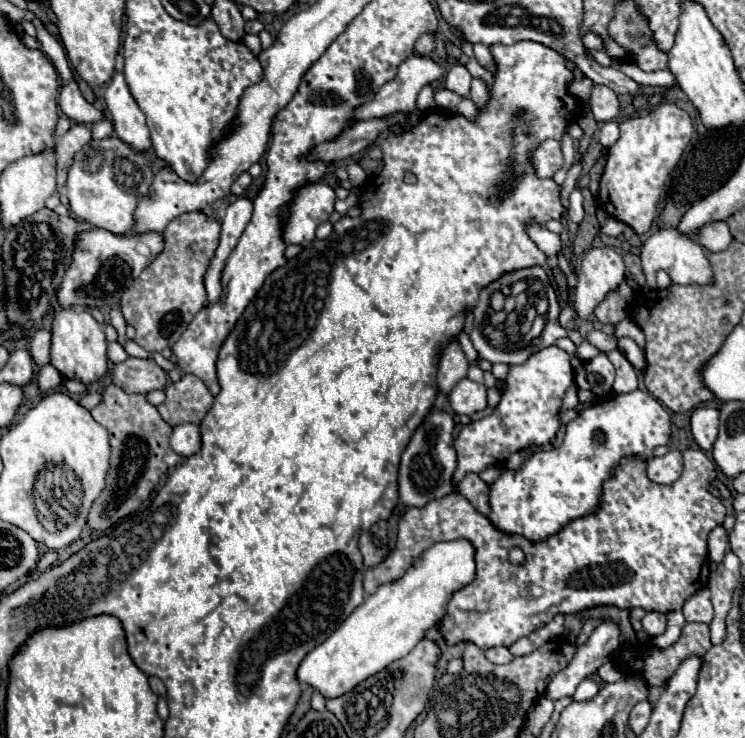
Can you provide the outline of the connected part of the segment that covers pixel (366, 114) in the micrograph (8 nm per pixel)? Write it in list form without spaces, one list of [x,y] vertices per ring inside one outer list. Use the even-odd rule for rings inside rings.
[[[411,56],[407,58],[401,66],[399,66],[399,72],[397,72],[397,78],[383,84],[381,90],[375,94],[375,98],[367,104],[361,104],[359,108],[355,108],[353,112],[353,118],[349,120],[349,124],[353,122],[359,122],[359,120],[373,120],[373,118],[385,118],[389,114],[395,114],[395,112],[415,112],[417,106],[415,106],[415,100],[417,100],[417,94],[421,92],[423,86],[427,86],[429,82],[435,82],[439,78],[443,78],[445,74],[445,68],[441,62],[437,60],[431,60],[427,56]]]

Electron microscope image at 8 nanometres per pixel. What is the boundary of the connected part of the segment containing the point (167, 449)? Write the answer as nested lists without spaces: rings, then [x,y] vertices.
[[[109,384],[101,392],[101,402],[91,410],[91,416],[107,428],[111,442],[111,464],[105,478],[105,488],[93,502],[87,524],[93,532],[103,532],[117,524],[127,514],[135,512],[159,484],[159,480],[177,466],[181,458],[171,450],[169,436],[173,428],[161,418],[157,408],[139,394],[125,394],[115,384]]]

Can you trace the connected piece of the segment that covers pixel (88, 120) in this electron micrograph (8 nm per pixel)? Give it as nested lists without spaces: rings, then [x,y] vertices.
[[[75,80],[61,86],[57,102],[59,102],[59,108],[63,110],[63,114],[79,124],[93,124],[93,122],[99,122],[103,118],[103,112],[97,110],[93,104],[89,104],[83,98]]]

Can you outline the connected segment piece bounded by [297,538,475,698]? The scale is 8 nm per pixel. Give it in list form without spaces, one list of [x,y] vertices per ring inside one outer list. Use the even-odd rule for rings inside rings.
[[[467,538],[429,546],[399,580],[381,584],[323,644],[305,656],[297,670],[299,682],[313,686],[325,698],[337,698],[353,690],[359,682],[387,668],[387,664],[407,656],[425,632],[447,614],[453,592],[473,582],[473,578],[475,546]]]

